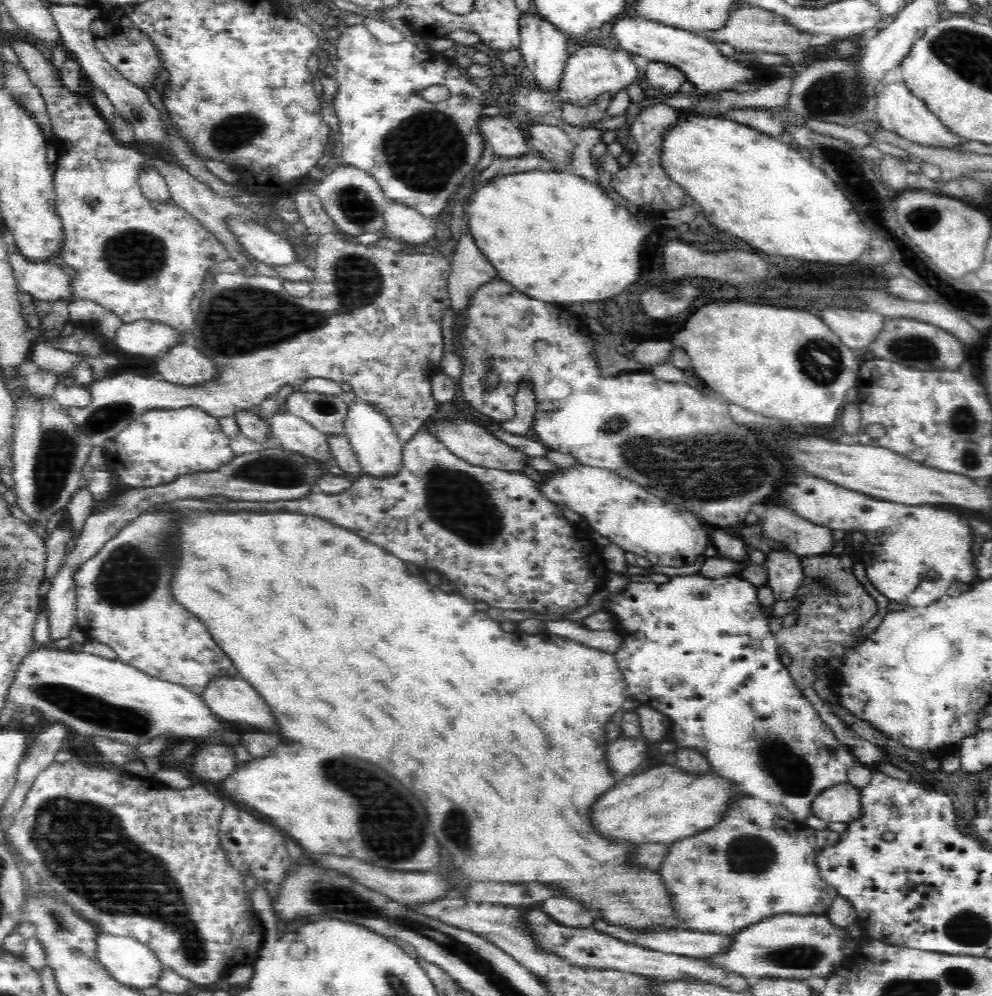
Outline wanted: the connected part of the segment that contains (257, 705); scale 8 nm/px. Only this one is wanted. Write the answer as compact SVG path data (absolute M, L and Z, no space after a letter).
M238 676L214 678L204 687L201 696L216 718L246 722L267 731L279 730L271 706L251 684Z

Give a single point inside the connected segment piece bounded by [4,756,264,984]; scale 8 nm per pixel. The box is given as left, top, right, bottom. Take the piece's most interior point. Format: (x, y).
(89, 837)

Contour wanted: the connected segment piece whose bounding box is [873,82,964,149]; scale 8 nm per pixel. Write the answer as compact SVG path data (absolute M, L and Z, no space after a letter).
M890 82L880 86L873 100L875 100L874 118L876 118L874 126L884 128L890 133L894 132L904 140L948 149L959 149L960 144L964 142L960 136L952 133L933 112L930 112L926 103L914 96L902 82Z

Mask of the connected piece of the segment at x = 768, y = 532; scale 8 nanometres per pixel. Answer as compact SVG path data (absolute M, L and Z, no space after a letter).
M766 506L759 515L763 537L788 545L800 558L814 555L828 555L836 546L833 530L814 524L793 511L780 506Z

